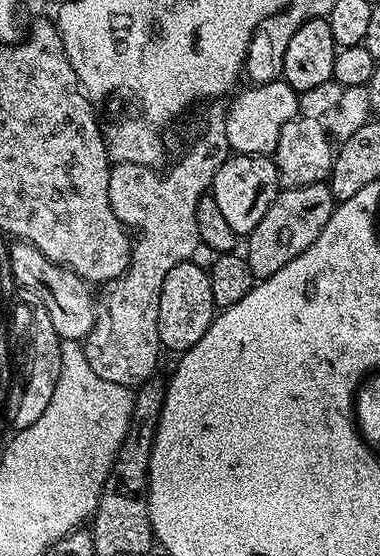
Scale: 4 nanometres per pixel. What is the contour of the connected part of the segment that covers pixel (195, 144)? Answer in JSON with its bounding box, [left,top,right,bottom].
[82,126,232,390]

